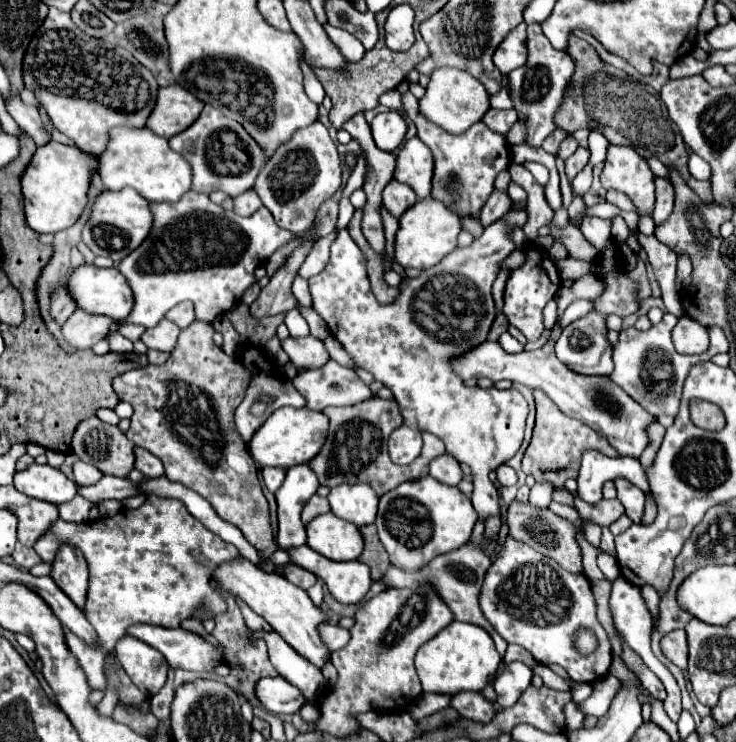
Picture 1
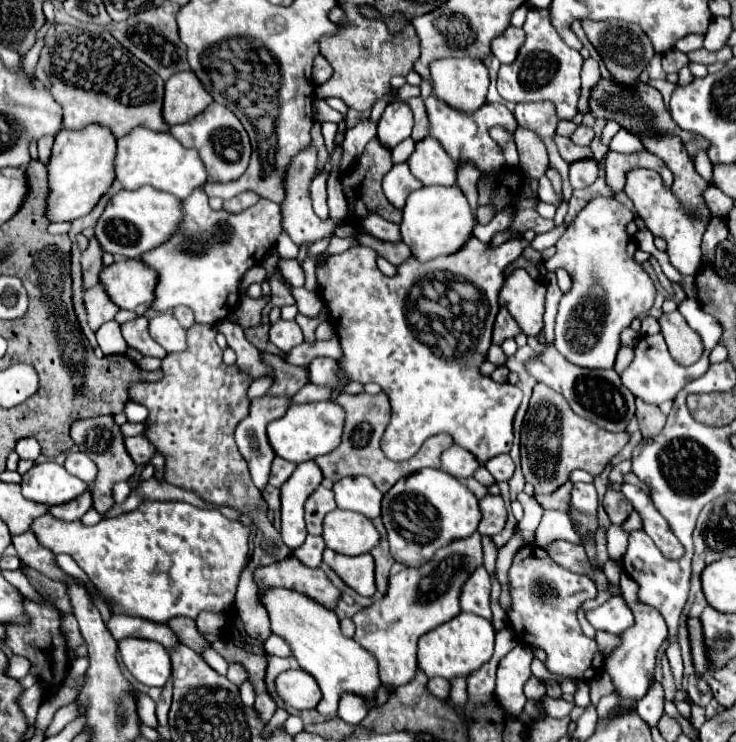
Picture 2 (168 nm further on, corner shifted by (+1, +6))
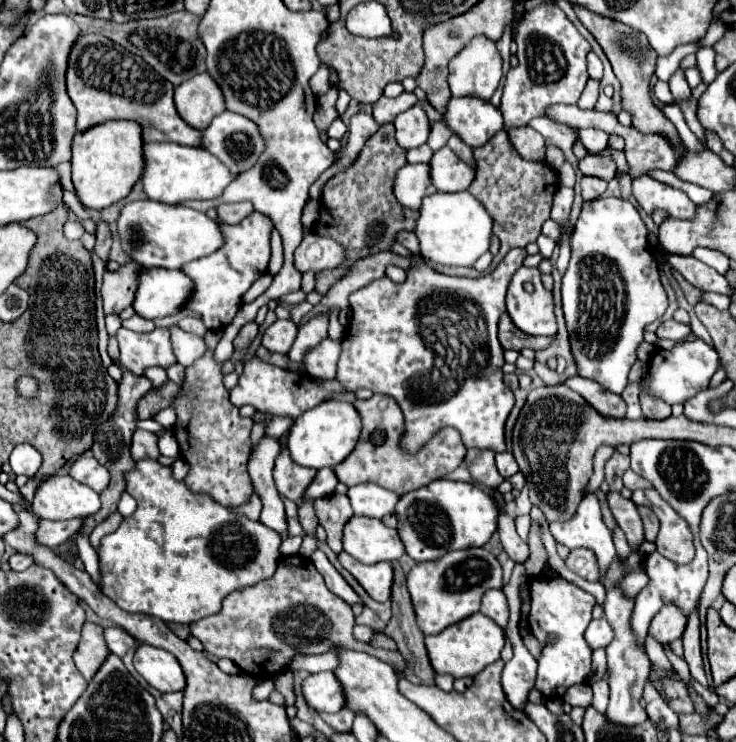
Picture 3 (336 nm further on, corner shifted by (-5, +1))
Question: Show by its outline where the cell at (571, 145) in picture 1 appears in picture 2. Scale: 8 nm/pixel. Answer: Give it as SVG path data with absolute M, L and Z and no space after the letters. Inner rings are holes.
M578 125L578 129L570 135L570 139L578 145L590 145L590 141L594 139L594 131L588 129L586 125Z

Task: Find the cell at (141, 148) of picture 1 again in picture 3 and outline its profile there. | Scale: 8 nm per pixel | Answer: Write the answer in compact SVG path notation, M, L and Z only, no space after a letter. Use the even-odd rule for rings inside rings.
M150 142L144 144L146 156L146 170L142 174L144 192L150 200L164 202L164 204L180 204L186 200L214 200L220 198L224 188L236 178L216 156L212 156L204 148L180 146L172 142Z

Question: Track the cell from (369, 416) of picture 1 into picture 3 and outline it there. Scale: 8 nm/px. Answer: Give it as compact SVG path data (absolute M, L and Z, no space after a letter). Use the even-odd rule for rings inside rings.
M374 394L368 400L356 400L354 406L362 416L362 434L352 454L334 470L338 480L344 482L346 486L356 486L360 482L374 482L402 496L420 486L430 484L432 480L450 474L460 466L460 462L466 456L466 446L462 444L462 438L454 428L442 428L416 454L406 452L400 446L400 440L404 436L404 416L396 400L390 396Z

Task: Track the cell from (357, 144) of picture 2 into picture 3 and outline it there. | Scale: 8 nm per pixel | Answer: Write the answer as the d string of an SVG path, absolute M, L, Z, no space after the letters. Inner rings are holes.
M402 92L400 96L396 98L386 98L382 96L380 100L376 100L376 104L372 104L372 114L374 118L380 122L380 124L386 124L386 122L394 122L394 118L408 110L410 106L414 106L418 102L418 98L412 94L412 92Z

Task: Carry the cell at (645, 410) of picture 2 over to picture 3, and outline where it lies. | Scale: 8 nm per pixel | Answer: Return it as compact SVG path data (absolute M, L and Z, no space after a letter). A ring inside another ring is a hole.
M648 392L640 394L640 404L642 404L644 418L662 420L662 418L670 416L670 404L666 404L664 400L660 400L660 398L656 398L656 396L648 394Z

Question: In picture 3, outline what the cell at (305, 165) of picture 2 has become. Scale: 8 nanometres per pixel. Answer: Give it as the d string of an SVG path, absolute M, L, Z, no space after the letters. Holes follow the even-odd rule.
M310 232L304 236L302 244L294 252L294 266L298 272L322 272L322 270L334 270L346 260L346 248L324 236L316 236Z

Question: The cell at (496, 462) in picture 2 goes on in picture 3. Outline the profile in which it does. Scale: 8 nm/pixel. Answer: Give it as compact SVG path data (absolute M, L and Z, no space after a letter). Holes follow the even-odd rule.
M508 450L496 454L496 466L498 466L498 472L500 472L504 478L510 478L512 474L518 472L518 464L516 464L512 452L508 452Z

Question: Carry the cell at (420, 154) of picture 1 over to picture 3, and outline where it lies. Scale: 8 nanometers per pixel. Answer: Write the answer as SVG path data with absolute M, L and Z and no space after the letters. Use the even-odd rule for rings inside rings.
M448 146L434 152L430 168L432 182L440 192L462 192L472 184L476 176L476 170L460 160Z

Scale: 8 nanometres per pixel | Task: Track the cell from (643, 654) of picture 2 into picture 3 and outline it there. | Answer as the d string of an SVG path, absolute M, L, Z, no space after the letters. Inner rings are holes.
M666 604L654 618L650 624L650 634L662 642L662 644L670 644L672 640L680 638L684 628L686 628L686 616L684 612L680 612L680 608L676 608L674 604Z

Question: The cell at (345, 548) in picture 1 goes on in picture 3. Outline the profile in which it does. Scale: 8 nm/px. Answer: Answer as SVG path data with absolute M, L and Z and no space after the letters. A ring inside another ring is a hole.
M354 516L344 528L344 550L362 564L376 564L400 560L404 544L398 530L388 528L382 520Z

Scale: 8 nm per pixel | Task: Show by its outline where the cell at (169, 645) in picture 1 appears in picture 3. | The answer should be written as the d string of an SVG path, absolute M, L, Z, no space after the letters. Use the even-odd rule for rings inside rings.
M106 628L104 630L104 640L106 640L106 644L108 644L108 650L112 652L112 654L116 654L116 656L124 656L126 652L128 652L128 648L132 648L134 646L134 638L126 632L126 630L122 630L122 628Z

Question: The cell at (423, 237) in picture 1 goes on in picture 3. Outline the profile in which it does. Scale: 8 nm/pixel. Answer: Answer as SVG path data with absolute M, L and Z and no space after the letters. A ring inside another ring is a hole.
M436 192L422 200L416 236L420 240L422 258L444 266L472 266L490 248L492 218L486 208L468 192Z

